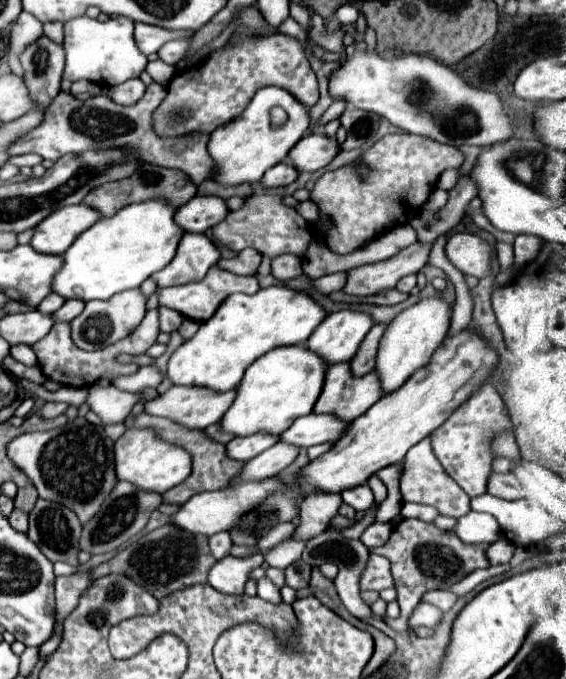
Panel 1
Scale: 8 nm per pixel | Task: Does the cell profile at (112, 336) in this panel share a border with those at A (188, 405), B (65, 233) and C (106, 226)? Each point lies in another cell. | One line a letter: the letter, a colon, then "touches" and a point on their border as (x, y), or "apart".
A: apart
B: apart
C: touches (112, 295)

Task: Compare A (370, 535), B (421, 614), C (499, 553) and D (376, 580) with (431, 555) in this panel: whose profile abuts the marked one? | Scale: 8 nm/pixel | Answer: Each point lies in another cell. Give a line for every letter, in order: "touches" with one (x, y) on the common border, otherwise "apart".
A: touches (386, 541)
B: touches (412, 613)
C: touches (487, 556)
D: touches (389, 563)

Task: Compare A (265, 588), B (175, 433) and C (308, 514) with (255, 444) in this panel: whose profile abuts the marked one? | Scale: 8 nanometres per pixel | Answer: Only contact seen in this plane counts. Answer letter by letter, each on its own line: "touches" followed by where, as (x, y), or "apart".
A: apart
B: touches (232, 457)
C: apart

